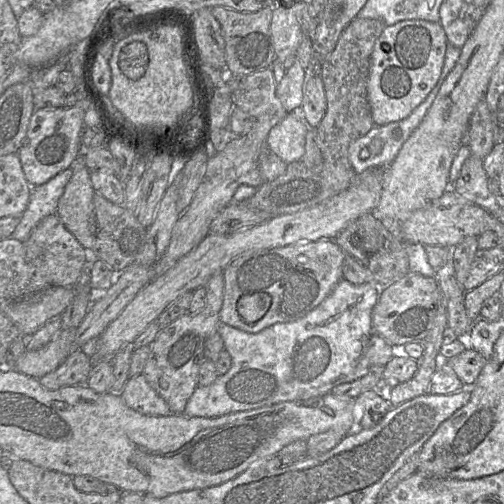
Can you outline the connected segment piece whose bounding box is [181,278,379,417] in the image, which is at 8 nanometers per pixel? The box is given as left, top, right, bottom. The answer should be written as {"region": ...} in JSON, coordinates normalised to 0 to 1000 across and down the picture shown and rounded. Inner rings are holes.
{"region":[[[679,552],[661,577],[599,633],[579,641],[550,641],[512,661],[490,661],[437,639],[431,659],[458,708],[456,732],[433,744],[417,764],[391,766],[359,821],[371,827],[435,827],[558,798],[611,794],[724,746],[736,732],[730,694],[742,659],[738,617],[752,591],[742,562],[752,560],[736,556],[706,565]]]}

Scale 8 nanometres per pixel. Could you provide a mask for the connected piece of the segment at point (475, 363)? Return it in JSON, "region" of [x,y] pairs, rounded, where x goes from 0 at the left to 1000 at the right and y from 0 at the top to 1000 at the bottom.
{"region":[[[925,692],[911,704],[879,718],[873,734],[899,738],[917,758],[919,778],[935,778],[954,734],[964,722],[962,710],[942,694]]]}

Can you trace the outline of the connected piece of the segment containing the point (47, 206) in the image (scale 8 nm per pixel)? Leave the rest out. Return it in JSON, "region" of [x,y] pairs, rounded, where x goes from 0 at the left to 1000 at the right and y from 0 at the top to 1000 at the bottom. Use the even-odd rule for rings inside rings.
{"region":[[[135,333],[91,363],[62,371],[56,407],[40,429],[38,444],[20,472],[48,482],[85,433],[111,425],[117,395],[141,349],[143,339]]]}

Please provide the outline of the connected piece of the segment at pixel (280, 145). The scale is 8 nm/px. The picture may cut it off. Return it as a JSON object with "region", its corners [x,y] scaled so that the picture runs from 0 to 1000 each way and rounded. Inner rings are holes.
{"region":[[[569,226],[536,258],[528,286],[569,325],[587,321],[605,306],[605,274],[613,256],[599,232]]]}

